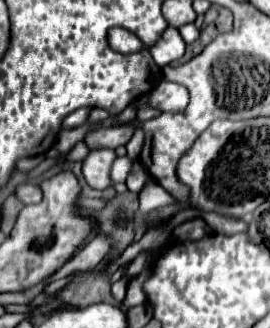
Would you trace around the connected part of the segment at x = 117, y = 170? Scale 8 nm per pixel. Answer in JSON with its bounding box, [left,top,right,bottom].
[111,157,133,183]

